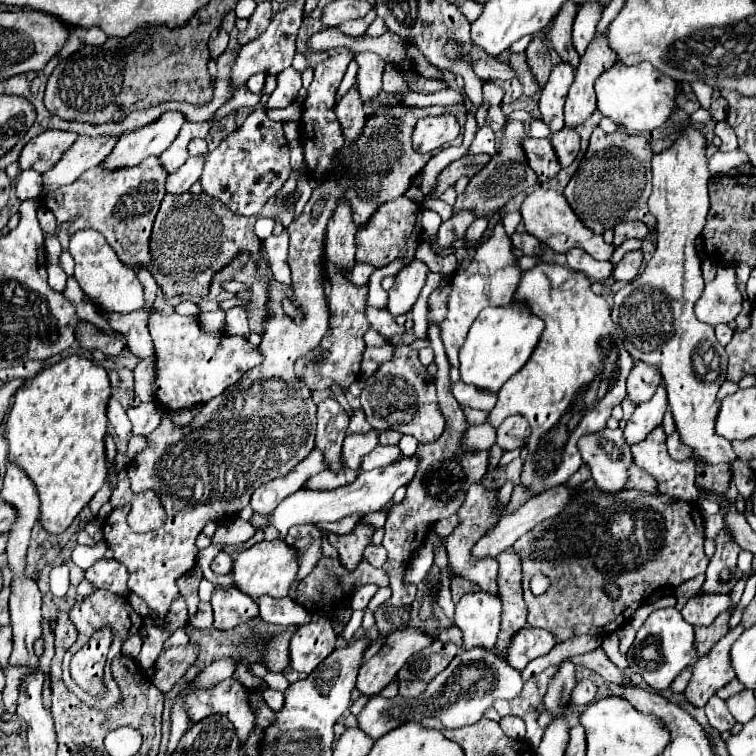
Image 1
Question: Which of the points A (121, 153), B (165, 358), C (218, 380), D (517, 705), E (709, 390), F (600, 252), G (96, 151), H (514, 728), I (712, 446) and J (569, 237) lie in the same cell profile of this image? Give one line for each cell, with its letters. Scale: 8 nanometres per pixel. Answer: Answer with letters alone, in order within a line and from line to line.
A
B C
D
E I
F J
G
H

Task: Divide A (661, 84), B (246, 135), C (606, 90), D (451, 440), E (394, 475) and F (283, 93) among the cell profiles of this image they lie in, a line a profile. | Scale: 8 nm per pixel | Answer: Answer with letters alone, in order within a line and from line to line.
A C
B
D
E
F

